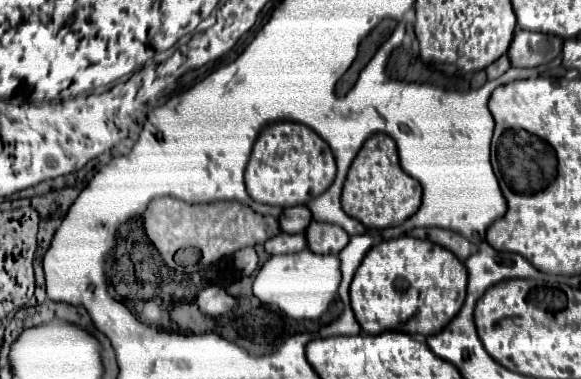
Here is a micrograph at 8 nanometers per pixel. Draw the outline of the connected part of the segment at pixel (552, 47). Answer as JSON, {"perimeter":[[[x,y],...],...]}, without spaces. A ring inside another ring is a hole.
{"perimeter":[[[523,29],[515,31],[511,47],[507,51],[511,67],[537,67],[553,61],[561,53],[563,41],[555,35],[529,33]]]}

